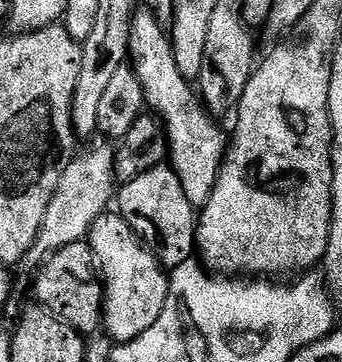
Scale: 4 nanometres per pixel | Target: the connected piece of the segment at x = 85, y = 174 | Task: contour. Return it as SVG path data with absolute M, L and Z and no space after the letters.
M102 138L95 139L90 146L87 152L79 151L62 169L58 189L56 194L52 194L52 202L48 202L40 234L30 247L30 253L24 261L25 267L37 269L52 253L59 252L64 246L72 246L76 242L86 240L96 218L100 218L103 212L111 207L116 196L114 148Z

